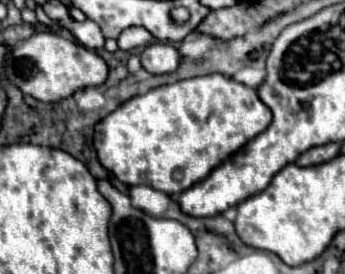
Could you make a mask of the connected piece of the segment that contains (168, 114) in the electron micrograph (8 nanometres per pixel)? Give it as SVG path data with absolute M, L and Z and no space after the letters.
M210 74L180 80L170 86L160 86L146 94L134 96L132 100L128 100L128 104L120 104L120 108L110 112L104 120L96 124L94 146L100 164L110 170L120 182L128 186L146 184L154 190L172 196L204 180L204 176L208 176L212 168L216 168L220 162L240 150L248 140L264 132L270 122L272 112L258 98L256 88L248 88L222 74Z

